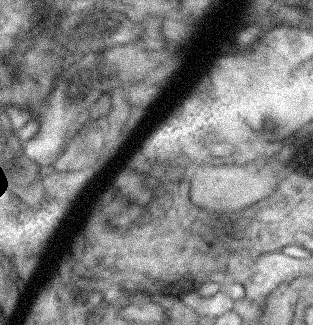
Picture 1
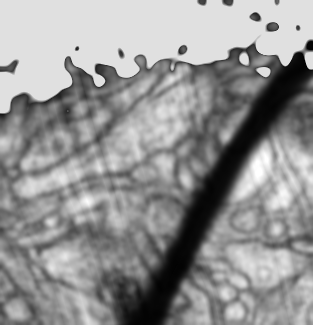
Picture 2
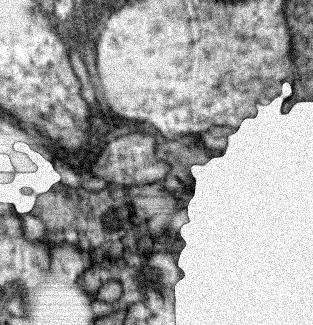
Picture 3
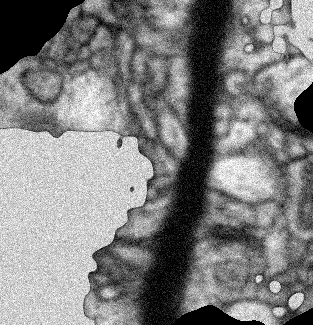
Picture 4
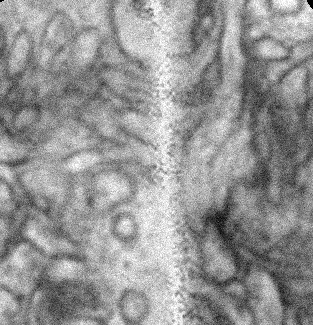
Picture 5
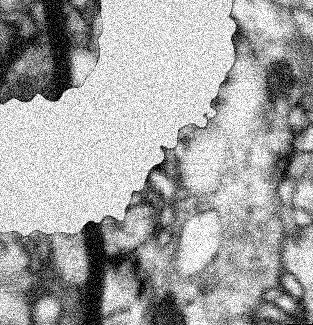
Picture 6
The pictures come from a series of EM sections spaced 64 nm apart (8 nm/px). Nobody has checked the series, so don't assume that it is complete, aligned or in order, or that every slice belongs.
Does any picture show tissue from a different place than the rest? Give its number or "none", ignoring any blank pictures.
3

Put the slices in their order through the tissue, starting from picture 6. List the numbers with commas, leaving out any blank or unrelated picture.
6, 1, 2, 5, 4

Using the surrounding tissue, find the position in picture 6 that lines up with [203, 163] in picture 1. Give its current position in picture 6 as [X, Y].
[180, 226]

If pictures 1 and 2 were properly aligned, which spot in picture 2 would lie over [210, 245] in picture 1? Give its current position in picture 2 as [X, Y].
[217, 235]

